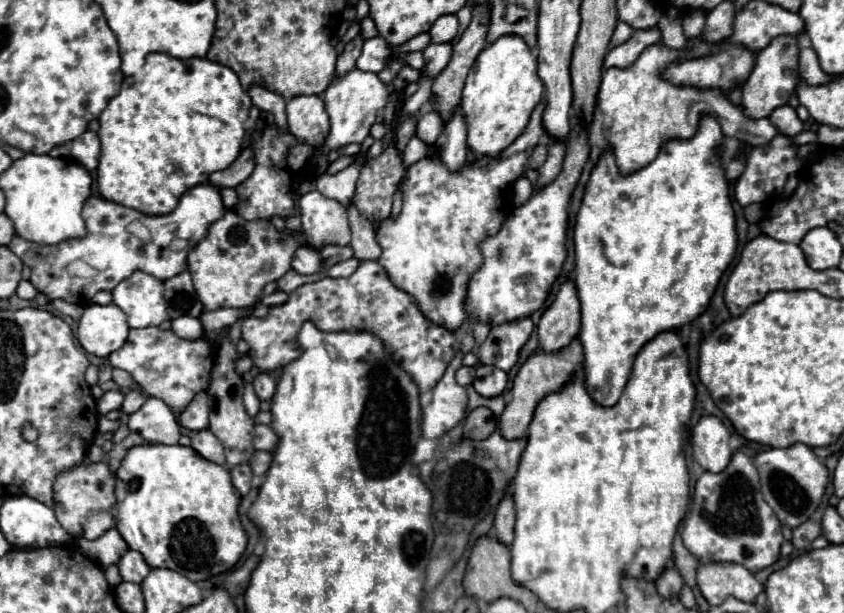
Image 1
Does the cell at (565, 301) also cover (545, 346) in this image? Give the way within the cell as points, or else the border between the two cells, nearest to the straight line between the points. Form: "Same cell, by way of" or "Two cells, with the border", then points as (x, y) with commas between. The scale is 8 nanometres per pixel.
Same cell, by way of (543, 331)

